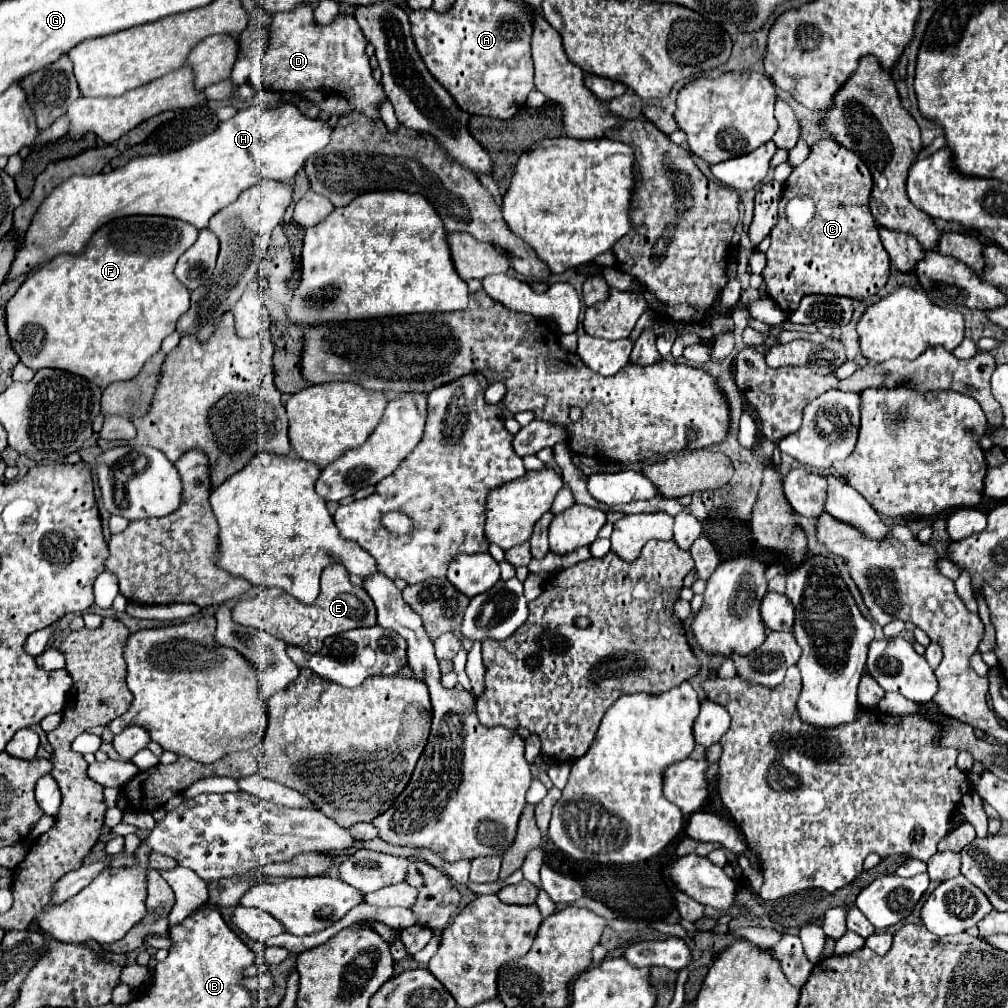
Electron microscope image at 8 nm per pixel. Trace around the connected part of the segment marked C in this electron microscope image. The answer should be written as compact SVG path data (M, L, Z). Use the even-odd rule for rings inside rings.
M821 139L811 145L809 157L793 169L785 181L783 197L778 204L779 221L771 231L771 247L765 253L767 265L763 269L767 293L789 315L793 313L803 295L845 295L851 299L867 299L889 279L889 255L881 245L875 217L869 211L869 195L873 177L869 167L857 153L845 149L835 139Z

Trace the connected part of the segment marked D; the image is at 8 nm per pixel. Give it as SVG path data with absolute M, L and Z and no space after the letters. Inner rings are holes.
M309 5L297 7L297 11L273 15L269 47L263 55L253 57L251 83L257 89L299 93L327 115L361 113L369 119L381 119L379 105L387 95L381 83L373 79L365 47L367 39L353 15L337 15L331 25L319 25Z

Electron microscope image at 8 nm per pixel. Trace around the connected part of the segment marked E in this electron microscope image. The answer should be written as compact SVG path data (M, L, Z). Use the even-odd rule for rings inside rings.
M331 565L323 571L321 575L321 593L317 601L303 605L297 601L293 595L273 587L273 589L263 589L255 597L243 599L233 607L233 619L239 625L249 625L263 629L277 639L283 639L287 645L297 645L303 651L317 653L323 645L323 639L329 635L337 635L347 629L355 627L371 627L377 623L375 617L375 605L371 597L367 595L365 589L361 587L351 587L349 573L343 565Z

